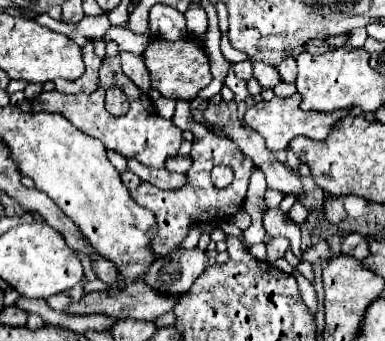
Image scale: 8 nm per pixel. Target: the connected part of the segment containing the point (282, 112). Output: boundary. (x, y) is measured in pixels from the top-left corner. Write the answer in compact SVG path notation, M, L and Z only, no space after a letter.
M293 94L289 98L273 98L271 102L257 102L255 106L251 106L245 112L245 124L251 126L255 132L259 132L265 142L267 148L277 152L277 150L285 150L289 146L289 140L293 140L295 136L309 136L313 140L325 140L327 134L347 116L349 112L305 112L301 110L301 96Z

